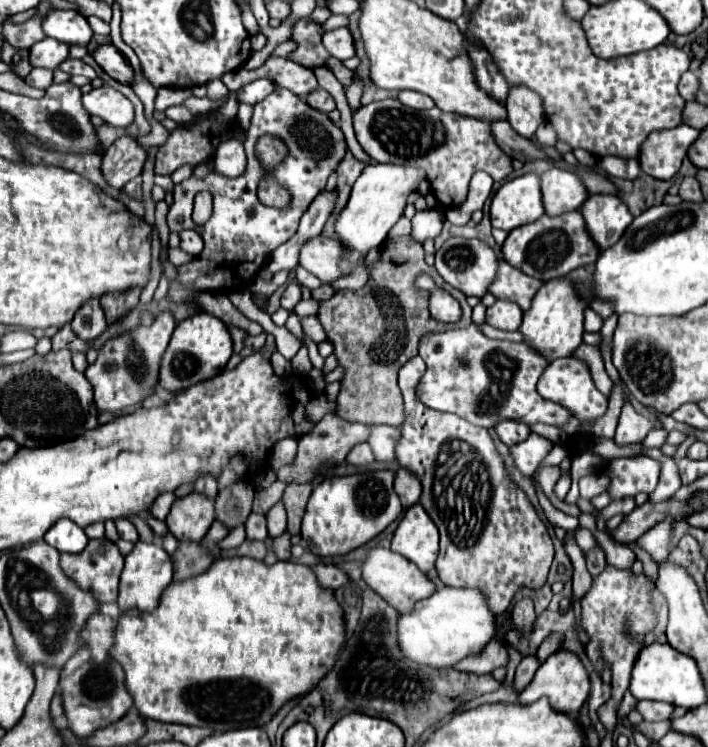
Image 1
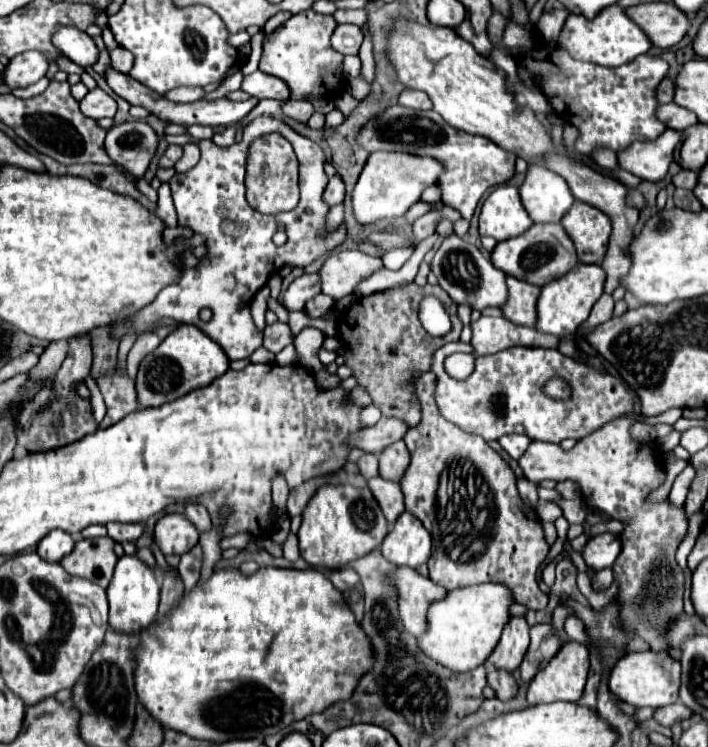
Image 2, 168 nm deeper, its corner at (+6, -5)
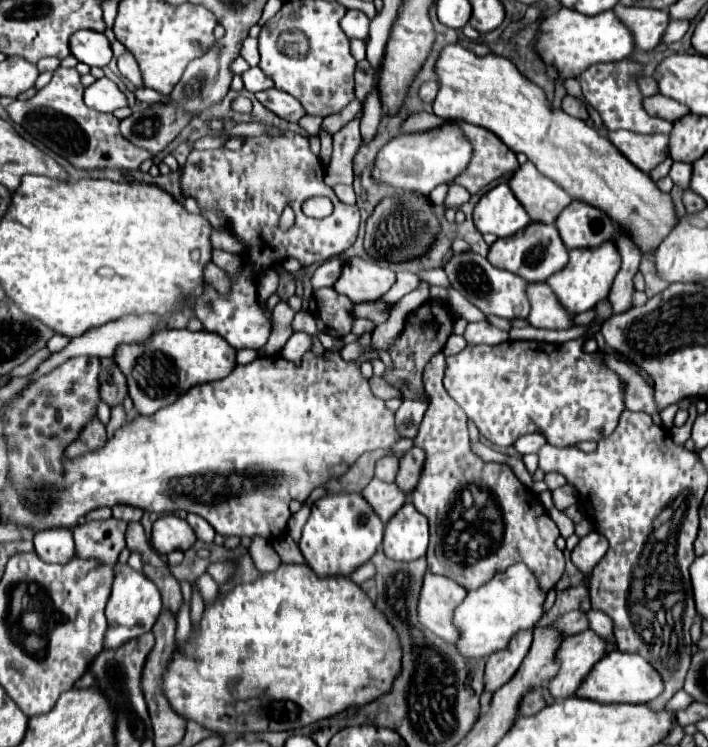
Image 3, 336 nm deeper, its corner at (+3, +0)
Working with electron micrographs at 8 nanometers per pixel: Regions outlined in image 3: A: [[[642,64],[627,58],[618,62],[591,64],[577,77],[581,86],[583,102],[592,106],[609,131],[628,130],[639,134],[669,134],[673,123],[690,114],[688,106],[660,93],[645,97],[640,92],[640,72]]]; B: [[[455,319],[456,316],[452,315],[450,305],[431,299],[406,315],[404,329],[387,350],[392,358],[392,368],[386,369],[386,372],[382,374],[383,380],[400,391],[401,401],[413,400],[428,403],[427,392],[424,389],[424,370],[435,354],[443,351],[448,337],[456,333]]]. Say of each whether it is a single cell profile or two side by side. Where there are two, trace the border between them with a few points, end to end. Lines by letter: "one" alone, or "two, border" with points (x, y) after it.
A: two, border (645, 97), (642, 104), (648, 113), (673, 122)
B: one

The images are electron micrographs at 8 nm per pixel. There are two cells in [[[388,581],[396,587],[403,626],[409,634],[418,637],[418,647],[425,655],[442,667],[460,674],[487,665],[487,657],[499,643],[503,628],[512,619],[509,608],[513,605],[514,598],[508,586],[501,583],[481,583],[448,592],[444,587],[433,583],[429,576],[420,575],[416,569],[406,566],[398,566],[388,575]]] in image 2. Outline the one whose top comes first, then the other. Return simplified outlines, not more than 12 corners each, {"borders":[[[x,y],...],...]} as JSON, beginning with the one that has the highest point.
{"borders":[[[398,566],[403,626],[415,637],[428,628],[428,609],[448,591],[416,569]],[[501,583],[449,591],[430,605],[418,647],[462,674],[512,619]]]}

